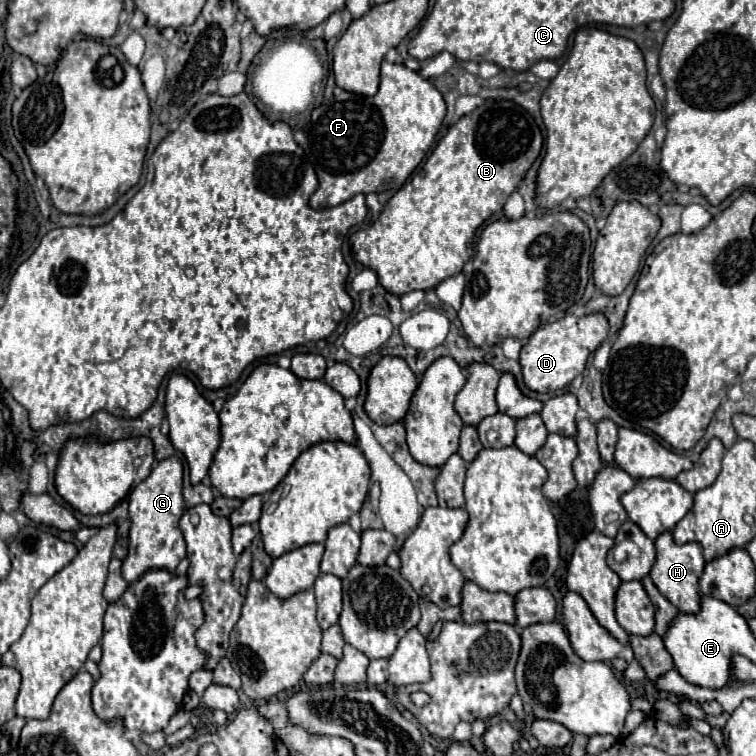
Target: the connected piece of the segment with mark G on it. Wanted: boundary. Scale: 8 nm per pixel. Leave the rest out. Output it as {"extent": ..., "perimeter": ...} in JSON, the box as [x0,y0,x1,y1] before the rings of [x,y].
{"extent":[121,455,185,581],"perimeter":[[[171,455],[151,469],[149,477],[143,479],[127,497],[129,501],[129,547],[123,559],[121,571],[127,581],[137,581],[145,569],[175,569],[185,557],[185,539],[179,529],[179,519],[185,511],[183,503],[183,463],[177,455]]]}

